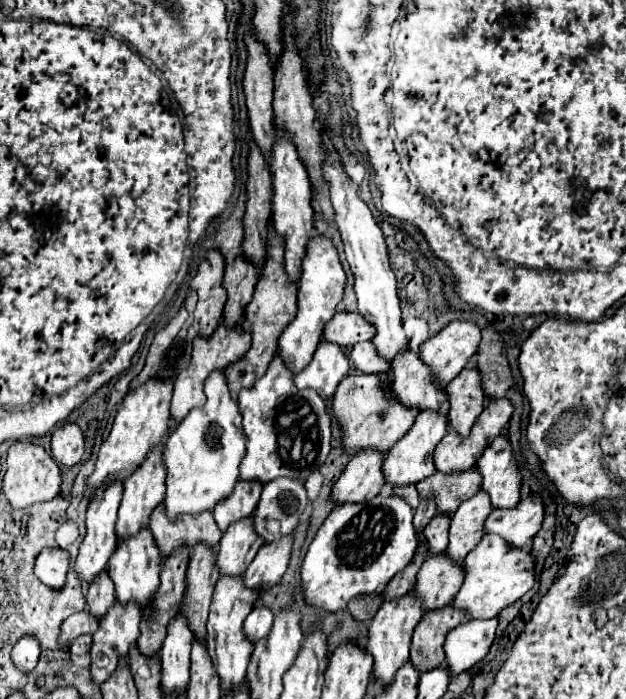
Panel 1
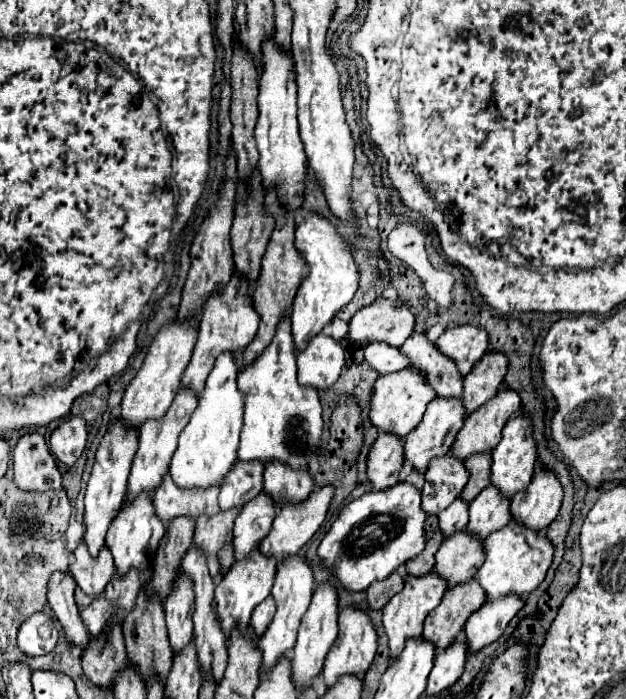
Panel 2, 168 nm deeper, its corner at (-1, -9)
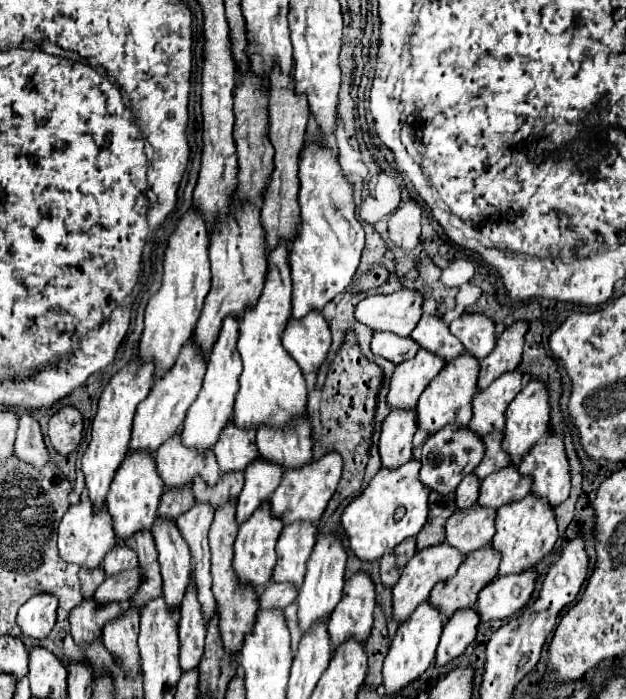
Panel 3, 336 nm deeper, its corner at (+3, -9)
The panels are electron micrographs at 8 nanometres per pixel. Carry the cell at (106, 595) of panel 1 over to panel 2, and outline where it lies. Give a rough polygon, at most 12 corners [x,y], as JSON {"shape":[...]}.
{"shape":[[85,540],[73,550],[71,576],[91,596],[99,596],[115,574],[109,548],[87,552]]}

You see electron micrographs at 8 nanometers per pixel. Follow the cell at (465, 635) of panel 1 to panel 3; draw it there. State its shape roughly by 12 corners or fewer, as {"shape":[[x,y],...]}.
{"shape":[[535,570],[497,578],[477,598],[481,622],[517,614]]}

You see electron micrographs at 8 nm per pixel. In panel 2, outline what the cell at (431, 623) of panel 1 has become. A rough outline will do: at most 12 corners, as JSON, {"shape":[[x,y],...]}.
{"shape":[[475,578],[447,588],[423,634],[447,648],[481,604]]}

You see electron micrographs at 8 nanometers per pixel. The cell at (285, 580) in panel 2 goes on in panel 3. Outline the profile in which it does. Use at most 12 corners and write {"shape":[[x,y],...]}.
{"shape":[[311,522],[285,526],[273,580],[299,590],[315,542]]}

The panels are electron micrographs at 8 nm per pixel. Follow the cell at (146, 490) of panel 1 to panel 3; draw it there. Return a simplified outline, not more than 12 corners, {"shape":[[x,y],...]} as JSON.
{"shape":[[187,342],[139,404],[129,448],[155,452],[181,428],[205,376]]}

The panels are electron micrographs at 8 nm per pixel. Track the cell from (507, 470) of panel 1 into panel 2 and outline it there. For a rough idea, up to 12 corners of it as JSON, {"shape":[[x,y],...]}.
{"shape":[[531,416],[507,420],[491,480],[513,496],[529,486],[537,448]]}

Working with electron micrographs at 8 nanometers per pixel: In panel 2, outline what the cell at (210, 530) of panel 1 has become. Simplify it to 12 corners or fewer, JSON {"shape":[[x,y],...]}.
{"shape":[[167,474],[153,492],[157,516],[219,510],[217,486],[179,488]]}

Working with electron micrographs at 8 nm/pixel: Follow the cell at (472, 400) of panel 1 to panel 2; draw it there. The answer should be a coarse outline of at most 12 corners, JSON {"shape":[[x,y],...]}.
{"shape":[[487,352],[463,382],[467,412],[497,394],[509,358]]}

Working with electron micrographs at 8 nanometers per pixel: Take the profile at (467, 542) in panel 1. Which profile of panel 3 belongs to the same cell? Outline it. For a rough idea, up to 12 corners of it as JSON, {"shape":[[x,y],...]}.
{"shape":[[515,466],[481,482],[477,504],[501,508],[529,494]]}

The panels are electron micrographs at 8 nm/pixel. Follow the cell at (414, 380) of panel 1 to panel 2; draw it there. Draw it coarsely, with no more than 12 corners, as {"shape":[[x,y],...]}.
{"shape":[[425,332],[401,346],[439,396],[461,396],[463,376]]}

